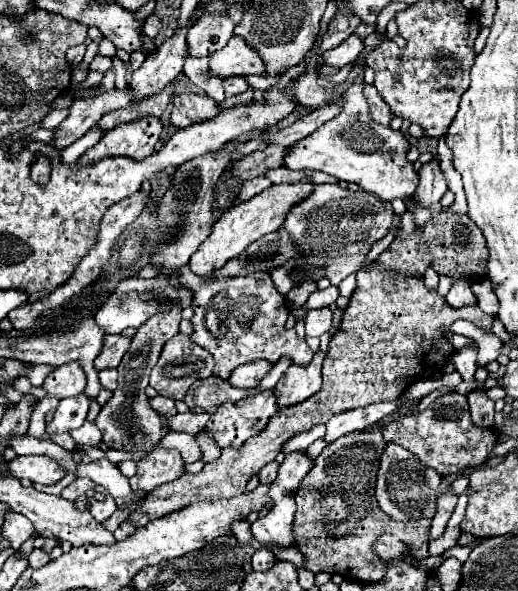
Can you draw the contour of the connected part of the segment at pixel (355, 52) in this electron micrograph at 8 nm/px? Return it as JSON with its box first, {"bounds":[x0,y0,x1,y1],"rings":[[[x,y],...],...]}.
{"bounds":[324,35,364,69],"rings":[[[350,35],[340,47],[336,47],[336,49],[328,51],[328,55],[324,55],[324,63],[330,65],[330,67],[340,69],[340,67],[356,61],[362,51],[364,51],[364,43],[360,41],[360,37]]]}

